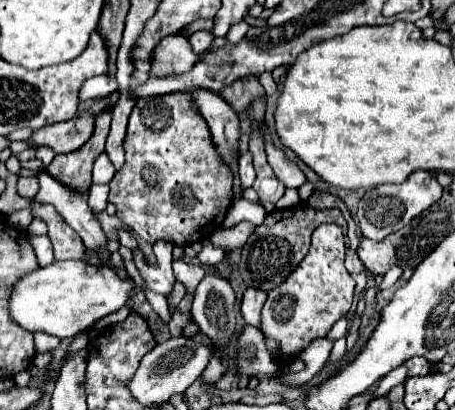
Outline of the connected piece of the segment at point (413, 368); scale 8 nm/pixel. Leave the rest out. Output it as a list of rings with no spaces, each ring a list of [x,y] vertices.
[[[412,357],[406,361],[408,377],[420,376],[429,373],[430,364],[424,357]]]

